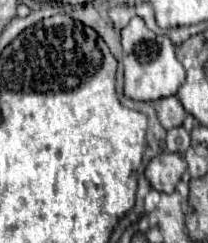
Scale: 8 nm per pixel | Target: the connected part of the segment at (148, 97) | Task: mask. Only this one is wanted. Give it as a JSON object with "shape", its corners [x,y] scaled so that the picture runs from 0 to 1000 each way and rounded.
{"shape":[[[649,66],[582,123],[591,181],[591,280],[601,280],[601,395],[639,412],[736,420],[793,395],[822,395],[889,337],[889,280],[841,230],[841,181],[793,140],[726,132],[688,74]]]}

